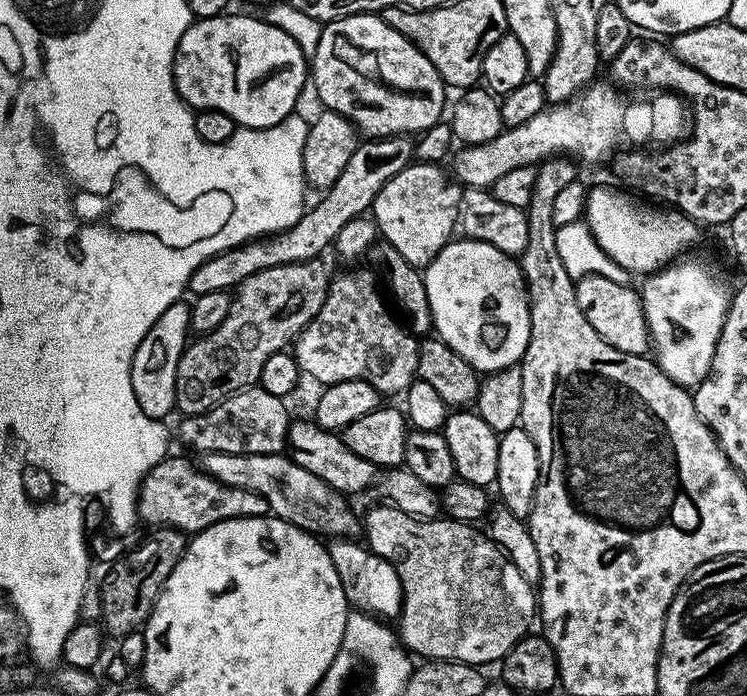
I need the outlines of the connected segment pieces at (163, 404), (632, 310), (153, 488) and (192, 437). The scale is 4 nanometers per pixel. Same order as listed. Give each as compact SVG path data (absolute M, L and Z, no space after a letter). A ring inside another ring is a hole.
M184 300L172 303L162 312L160 318L138 346L130 366L130 386L134 386L134 398L138 398L138 406L142 406L142 414L146 418L167 421L168 415L176 412L176 371L180 355L190 340L189 310L191 305ZM144 388L156 388L156 396L146 396Z
M584 274L576 280L576 297L582 314L586 314L586 322L590 322L600 337L610 342L610 346L635 356L643 356L649 351L648 323L637 289L628 284L610 282L610 278L599 274Z
M169 454L144 475L136 497L137 517L151 526L177 528L185 534L195 534L230 518L254 518L269 515L268 503L254 490L238 490L226 486L184 456Z
M262 387L241 388L240 391L227 396L220 404L216 404L211 410L204 411L201 415L183 417L178 428L178 436L186 447L196 450L198 454L238 454L241 452L242 454L275 456L283 453L288 443L290 415L288 416L288 408L284 404L287 403L281 397L270 394Z

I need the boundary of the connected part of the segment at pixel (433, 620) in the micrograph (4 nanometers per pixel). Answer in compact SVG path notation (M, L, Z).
M380 506L384 508L372 508L362 520L362 528L366 533L368 531L367 547L371 548L374 554L378 554L382 558L386 558L394 566L394 570L400 579L400 590L402 593L402 605L404 609L400 612L400 628L398 627L398 640L401 645L409 653L415 654L428 662L438 660L454 660L461 664L470 664L473 666L485 666L484 664L492 664L503 661L504 656L516 645L523 636L526 635L524 623L528 619L535 617L538 612L538 596L534 591L533 585L520 573L511 561L508 560L500 548L489 539L483 531L479 532L479 527L463 524L460 520L449 520L447 518L421 519L403 513L402 510L393 506Z

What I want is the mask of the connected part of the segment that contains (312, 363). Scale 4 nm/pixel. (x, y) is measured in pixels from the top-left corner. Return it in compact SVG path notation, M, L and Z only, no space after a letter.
M364 268L341 276L339 273L333 279L322 310L294 341L296 366L303 375L313 376L320 386L365 380L385 397L395 392L404 394L417 379L420 340L388 313L389 305L378 287L376 273Z

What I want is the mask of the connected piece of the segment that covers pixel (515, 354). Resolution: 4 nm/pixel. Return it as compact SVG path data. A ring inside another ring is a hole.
M453 239L423 269L434 332L477 373L519 365L530 342L530 310L524 274L513 257L481 240Z

